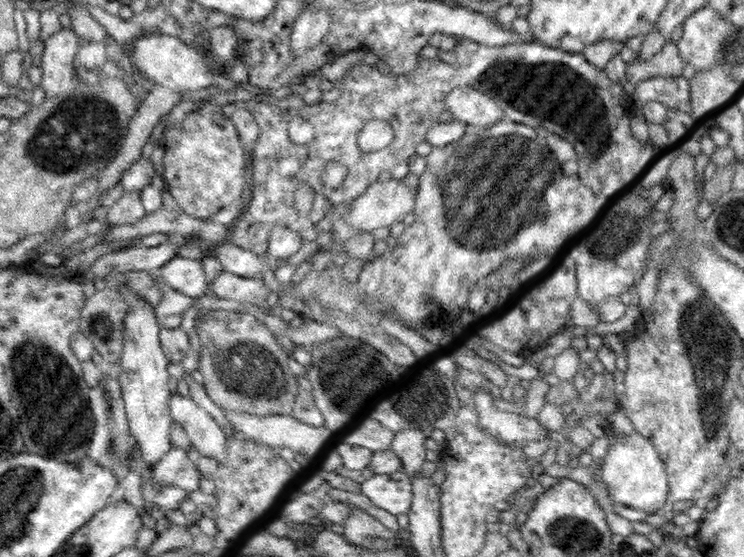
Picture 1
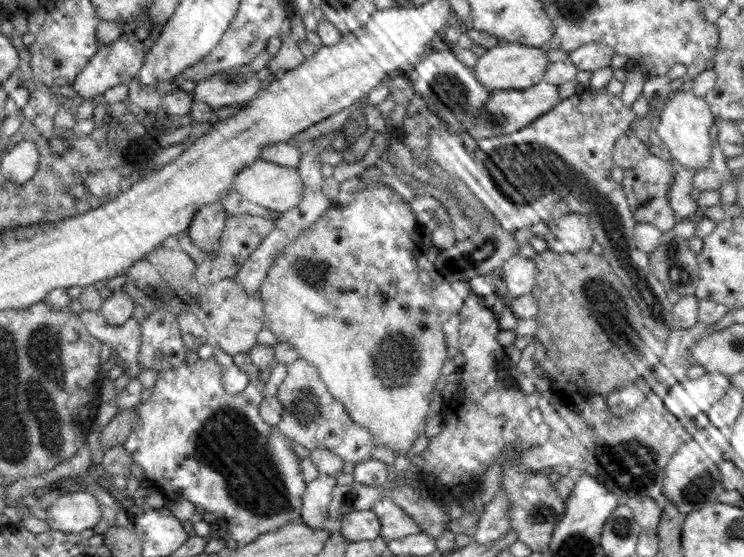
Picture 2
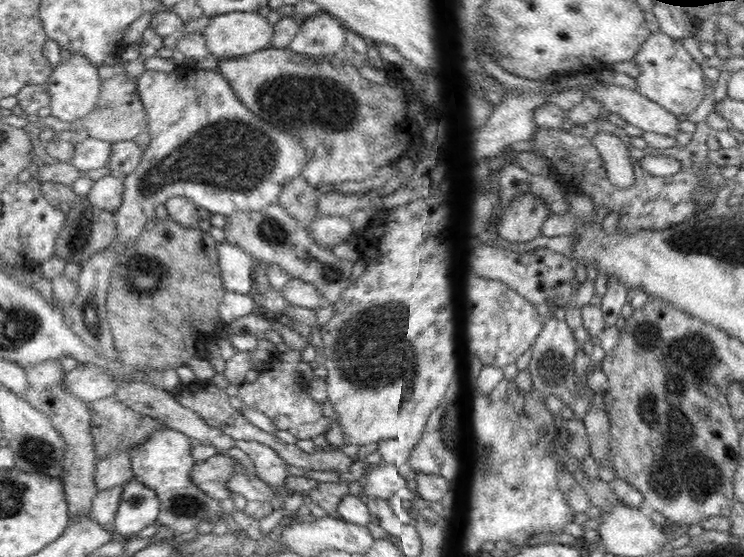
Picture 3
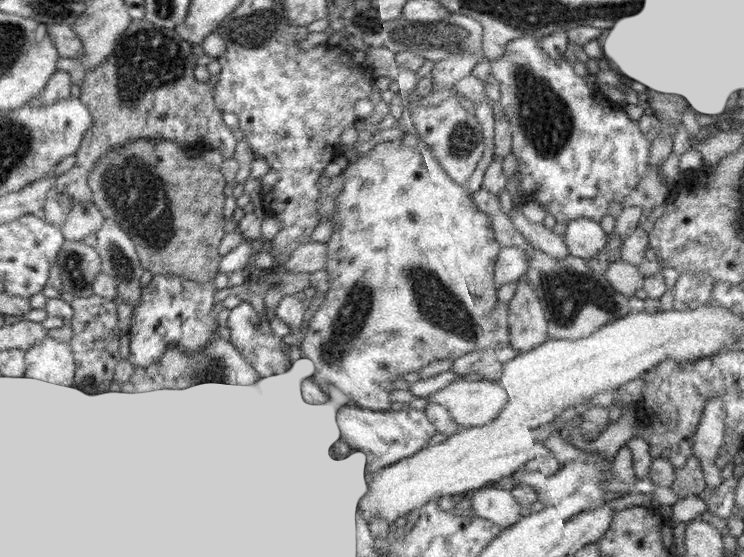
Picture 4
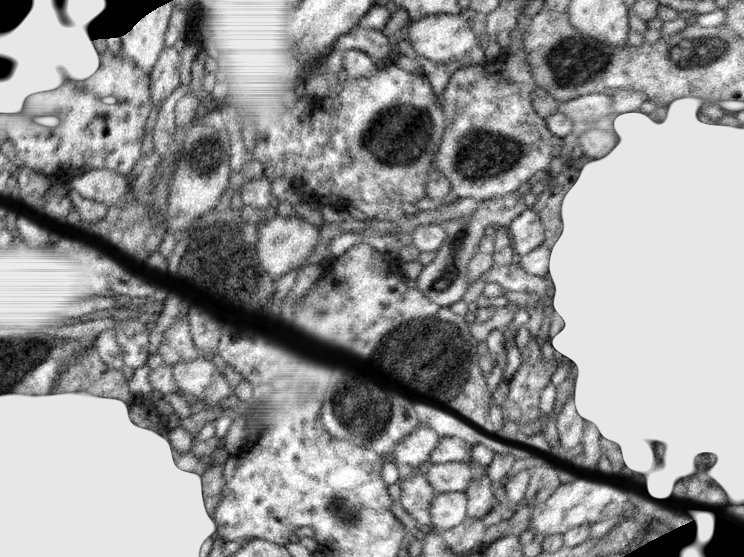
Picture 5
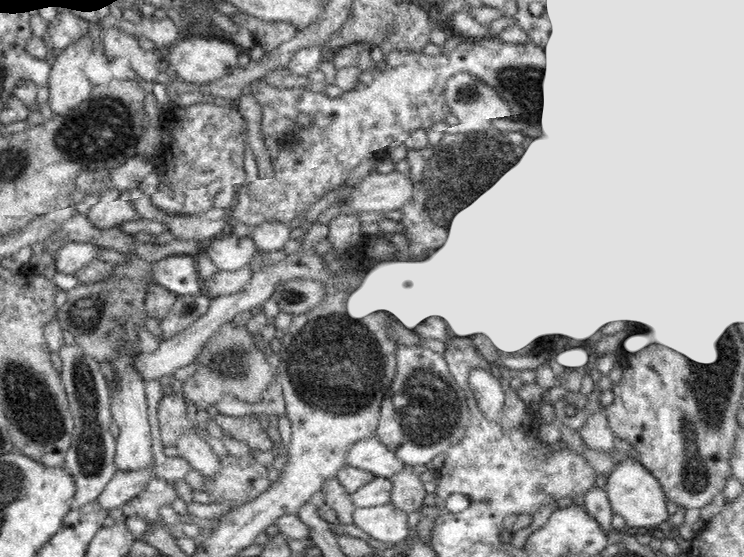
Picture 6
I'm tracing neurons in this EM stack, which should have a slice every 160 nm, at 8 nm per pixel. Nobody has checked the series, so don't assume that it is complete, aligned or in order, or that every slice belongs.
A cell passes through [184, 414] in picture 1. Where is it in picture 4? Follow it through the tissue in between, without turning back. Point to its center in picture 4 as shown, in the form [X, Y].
[303, 5]

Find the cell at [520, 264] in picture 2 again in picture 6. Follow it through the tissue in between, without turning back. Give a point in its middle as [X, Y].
[177, 274]

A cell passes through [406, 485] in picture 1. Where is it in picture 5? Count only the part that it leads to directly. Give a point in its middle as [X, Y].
[447, 511]

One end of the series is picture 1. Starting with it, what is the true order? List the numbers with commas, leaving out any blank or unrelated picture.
1, 6, 5, 3, 2, 4

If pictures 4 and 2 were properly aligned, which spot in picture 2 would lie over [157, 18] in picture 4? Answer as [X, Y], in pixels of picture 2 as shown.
[626, 512]

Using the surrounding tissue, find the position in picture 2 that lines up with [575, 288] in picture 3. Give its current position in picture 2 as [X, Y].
[142, 278]

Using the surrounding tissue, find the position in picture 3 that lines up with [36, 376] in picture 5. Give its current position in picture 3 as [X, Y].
[708, 268]

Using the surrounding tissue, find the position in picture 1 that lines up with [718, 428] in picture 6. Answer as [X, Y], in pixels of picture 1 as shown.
[725, 417]

